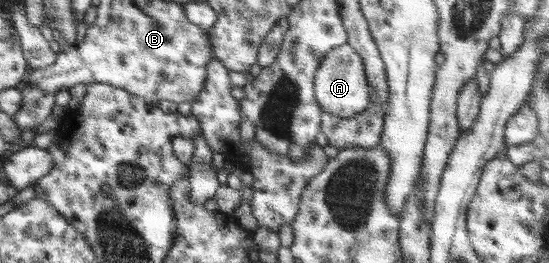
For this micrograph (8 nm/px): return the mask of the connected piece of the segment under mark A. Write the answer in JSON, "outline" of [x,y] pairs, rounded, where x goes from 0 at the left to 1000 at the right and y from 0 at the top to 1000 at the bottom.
{"outline":[[[634,167],[607,183],[572,278],[572,365],[585,418],[616,449],[638,449],[674,403],[672,335],[659,217]]]}

